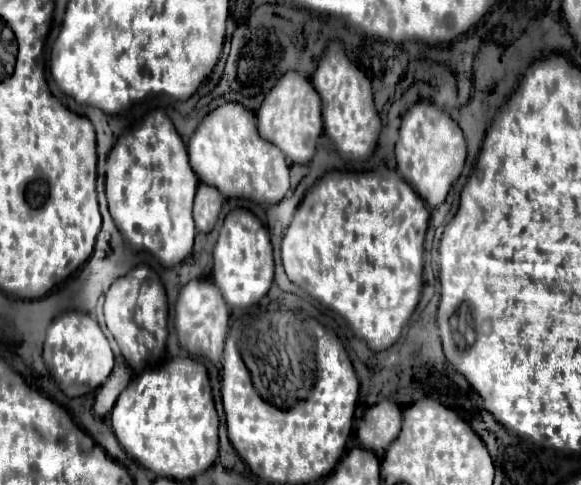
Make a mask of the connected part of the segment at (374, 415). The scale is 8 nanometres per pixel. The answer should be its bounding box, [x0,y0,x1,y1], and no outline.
[357,400,401,454]

